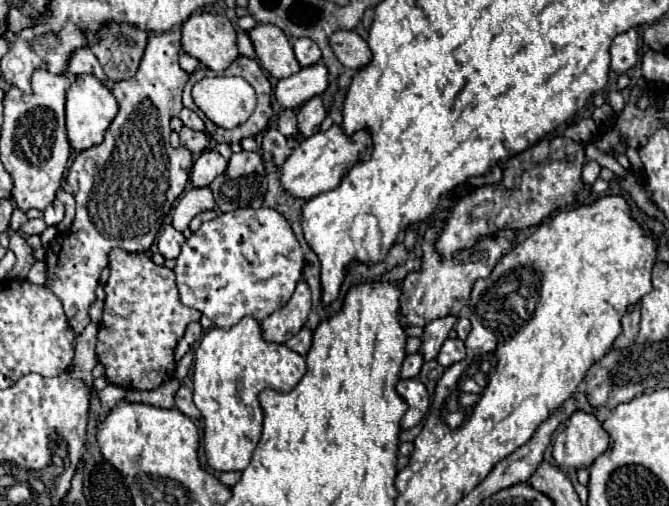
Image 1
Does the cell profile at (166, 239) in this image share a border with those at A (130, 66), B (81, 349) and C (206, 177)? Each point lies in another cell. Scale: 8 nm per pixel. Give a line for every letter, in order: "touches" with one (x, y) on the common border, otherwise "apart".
A: apart
B: apart
C: apart

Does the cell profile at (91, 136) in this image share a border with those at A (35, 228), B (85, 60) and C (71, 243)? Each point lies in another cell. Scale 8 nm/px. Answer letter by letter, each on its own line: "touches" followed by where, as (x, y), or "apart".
A: apart
B: touches (94, 76)
C: touches (109, 124)

